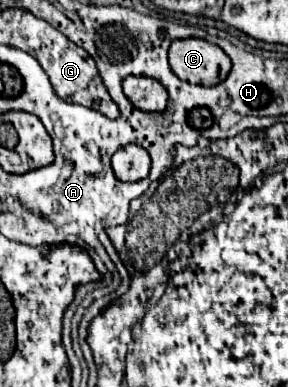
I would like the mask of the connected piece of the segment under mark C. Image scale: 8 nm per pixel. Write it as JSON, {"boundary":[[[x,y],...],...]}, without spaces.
{"boundary":[[[176,39],[170,45],[170,67],[188,83],[212,87],[230,73],[230,57],[206,39]]]}

